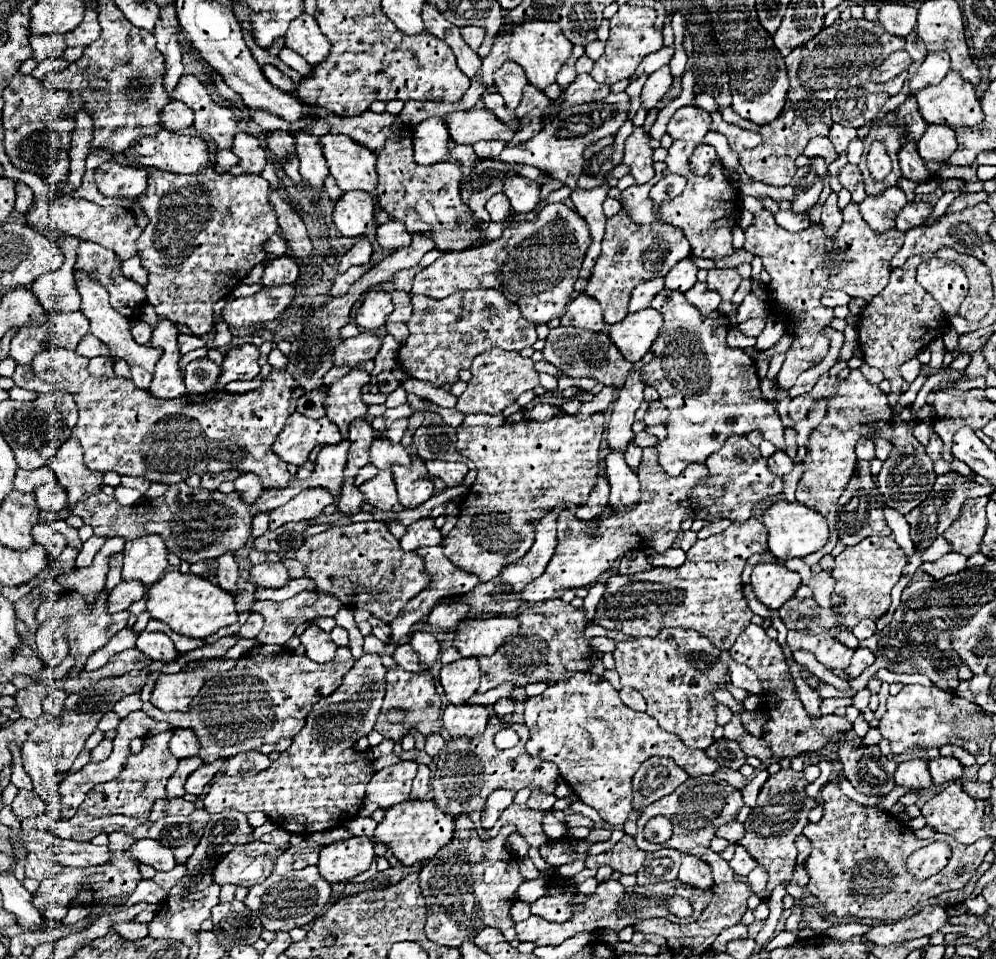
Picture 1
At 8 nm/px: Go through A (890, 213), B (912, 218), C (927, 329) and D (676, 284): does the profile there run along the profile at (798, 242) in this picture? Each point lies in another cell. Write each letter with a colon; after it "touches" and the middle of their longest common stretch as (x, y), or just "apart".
A: touches (869, 225)
B: touches (899, 230)
C: touches (883, 289)
D: apart

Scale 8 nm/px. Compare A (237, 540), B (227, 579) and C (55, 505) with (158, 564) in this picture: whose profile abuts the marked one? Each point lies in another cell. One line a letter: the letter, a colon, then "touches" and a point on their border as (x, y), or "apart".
A: touches (151, 534)
B: apart
C: apart

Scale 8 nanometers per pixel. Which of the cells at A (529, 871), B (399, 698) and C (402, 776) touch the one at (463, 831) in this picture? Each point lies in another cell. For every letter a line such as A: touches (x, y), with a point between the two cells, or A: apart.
A: touches (519, 871)
B: apart
C: apart

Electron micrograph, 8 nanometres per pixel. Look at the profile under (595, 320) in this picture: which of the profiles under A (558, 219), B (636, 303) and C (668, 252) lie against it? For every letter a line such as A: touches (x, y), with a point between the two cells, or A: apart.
A: touches (567, 304)
B: apart
C: touches (599, 305)

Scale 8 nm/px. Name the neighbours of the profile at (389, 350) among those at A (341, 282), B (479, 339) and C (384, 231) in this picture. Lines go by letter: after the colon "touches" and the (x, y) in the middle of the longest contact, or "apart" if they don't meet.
A: apart
B: touches (397, 356)
C: apart

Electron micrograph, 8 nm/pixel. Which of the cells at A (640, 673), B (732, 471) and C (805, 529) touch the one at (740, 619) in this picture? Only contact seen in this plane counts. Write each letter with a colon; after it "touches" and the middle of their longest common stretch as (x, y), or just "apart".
A: touches (684, 629)
B: touches (742, 520)
C: touches (767, 534)

